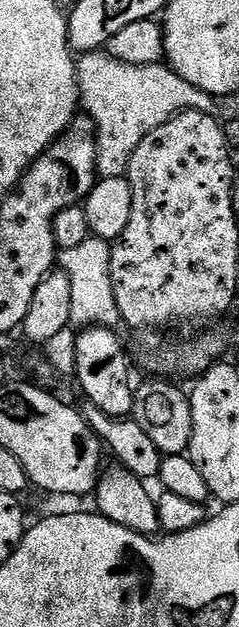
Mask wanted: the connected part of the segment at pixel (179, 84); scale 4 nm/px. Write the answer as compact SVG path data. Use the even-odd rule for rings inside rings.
M99 49L79 54L76 66L80 107L94 123L96 169L103 179L127 178L136 145L140 145L152 129L160 129L160 125L182 111L215 114L215 96L196 89L196 85L188 85L188 81L165 62L128 65Z

